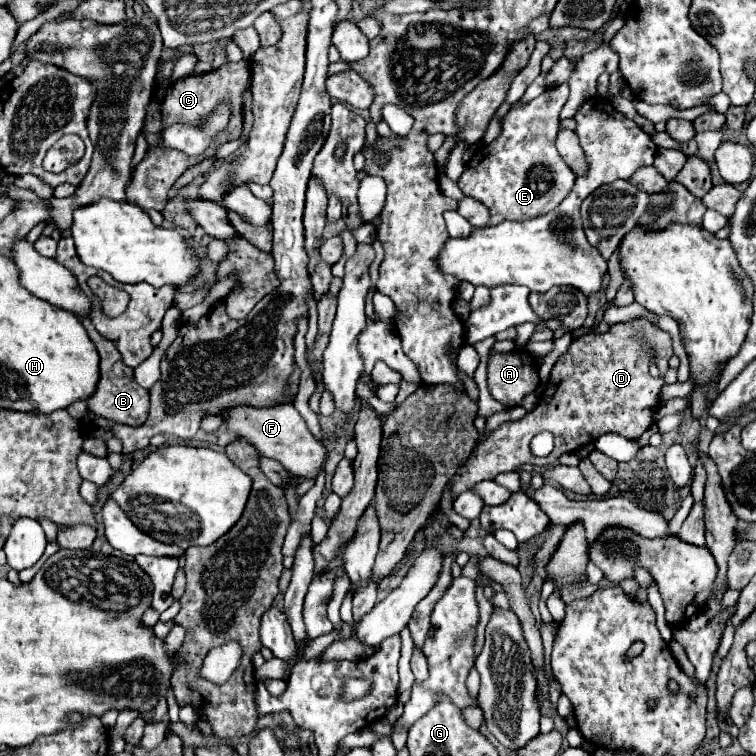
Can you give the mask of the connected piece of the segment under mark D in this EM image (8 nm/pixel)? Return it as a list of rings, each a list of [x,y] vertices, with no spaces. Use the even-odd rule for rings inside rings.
[[[632,320],[632,322],[626,322],[626,324],[614,324],[604,334],[588,332],[580,338],[574,338],[568,352],[552,368],[550,390],[544,390],[544,394],[540,398],[540,404],[532,412],[528,412],[524,418],[514,420],[514,422],[512,420],[504,422],[486,440],[482,440],[476,446],[476,450],[470,454],[470,458],[458,468],[458,472],[450,480],[452,500],[458,498],[462,492],[470,490],[480,480],[494,480],[502,472],[514,472],[518,466],[524,466],[524,464],[548,466],[548,464],[556,462],[562,454],[578,452],[586,444],[592,444],[602,434],[614,432],[614,434],[620,434],[628,440],[638,438],[654,422],[652,416],[656,414],[656,410],[660,406],[660,388],[664,386],[662,376],[668,370],[670,356],[672,356],[670,336],[666,332],[660,332],[660,328],[656,328],[654,324],[648,324],[648,320]],[[652,354],[656,354],[656,368],[660,370],[660,378],[654,378],[650,374],[650,356]],[[542,430],[548,430],[548,432],[554,434],[554,450],[546,458],[536,458],[530,452],[530,442]]]

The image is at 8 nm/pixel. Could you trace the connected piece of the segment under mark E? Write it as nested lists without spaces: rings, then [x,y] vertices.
[[[560,84],[560,86],[552,86],[546,88],[546,92],[538,98],[534,98],[532,102],[520,106],[512,106],[512,110],[504,116],[504,132],[500,134],[500,138],[496,142],[492,142],[490,146],[482,146],[480,152],[476,152],[472,156],[472,160],[466,164],[458,186],[460,190],[482,202],[488,210],[490,210],[490,220],[486,226],[496,226],[504,220],[530,220],[530,218],[538,218],[544,216],[548,212],[552,212],[572,190],[574,186],[574,174],[572,170],[564,164],[564,160],[560,160],[560,154],[556,152],[556,136],[558,136],[558,114],[562,110],[562,106],[568,100],[568,84]]]

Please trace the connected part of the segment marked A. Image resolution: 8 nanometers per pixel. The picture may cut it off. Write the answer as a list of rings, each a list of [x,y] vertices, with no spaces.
[[[512,350],[490,354],[488,388],[494,400],[506,408],[522,406],[522,400],[538,386],[538,360],[530,352]]]

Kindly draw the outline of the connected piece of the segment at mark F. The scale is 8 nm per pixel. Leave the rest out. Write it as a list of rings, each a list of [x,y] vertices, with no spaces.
[[[278,404],[272,408],[236,408],[236,412],[228,412],[228,416],[224,416],[224,422],[238,436],[252,440],[252,446],[256,446],[262,456],[278,460],[288,472],[298,478],[316,480],[328,460],[326,446],[312,436],[304,418],[292,404]]]

